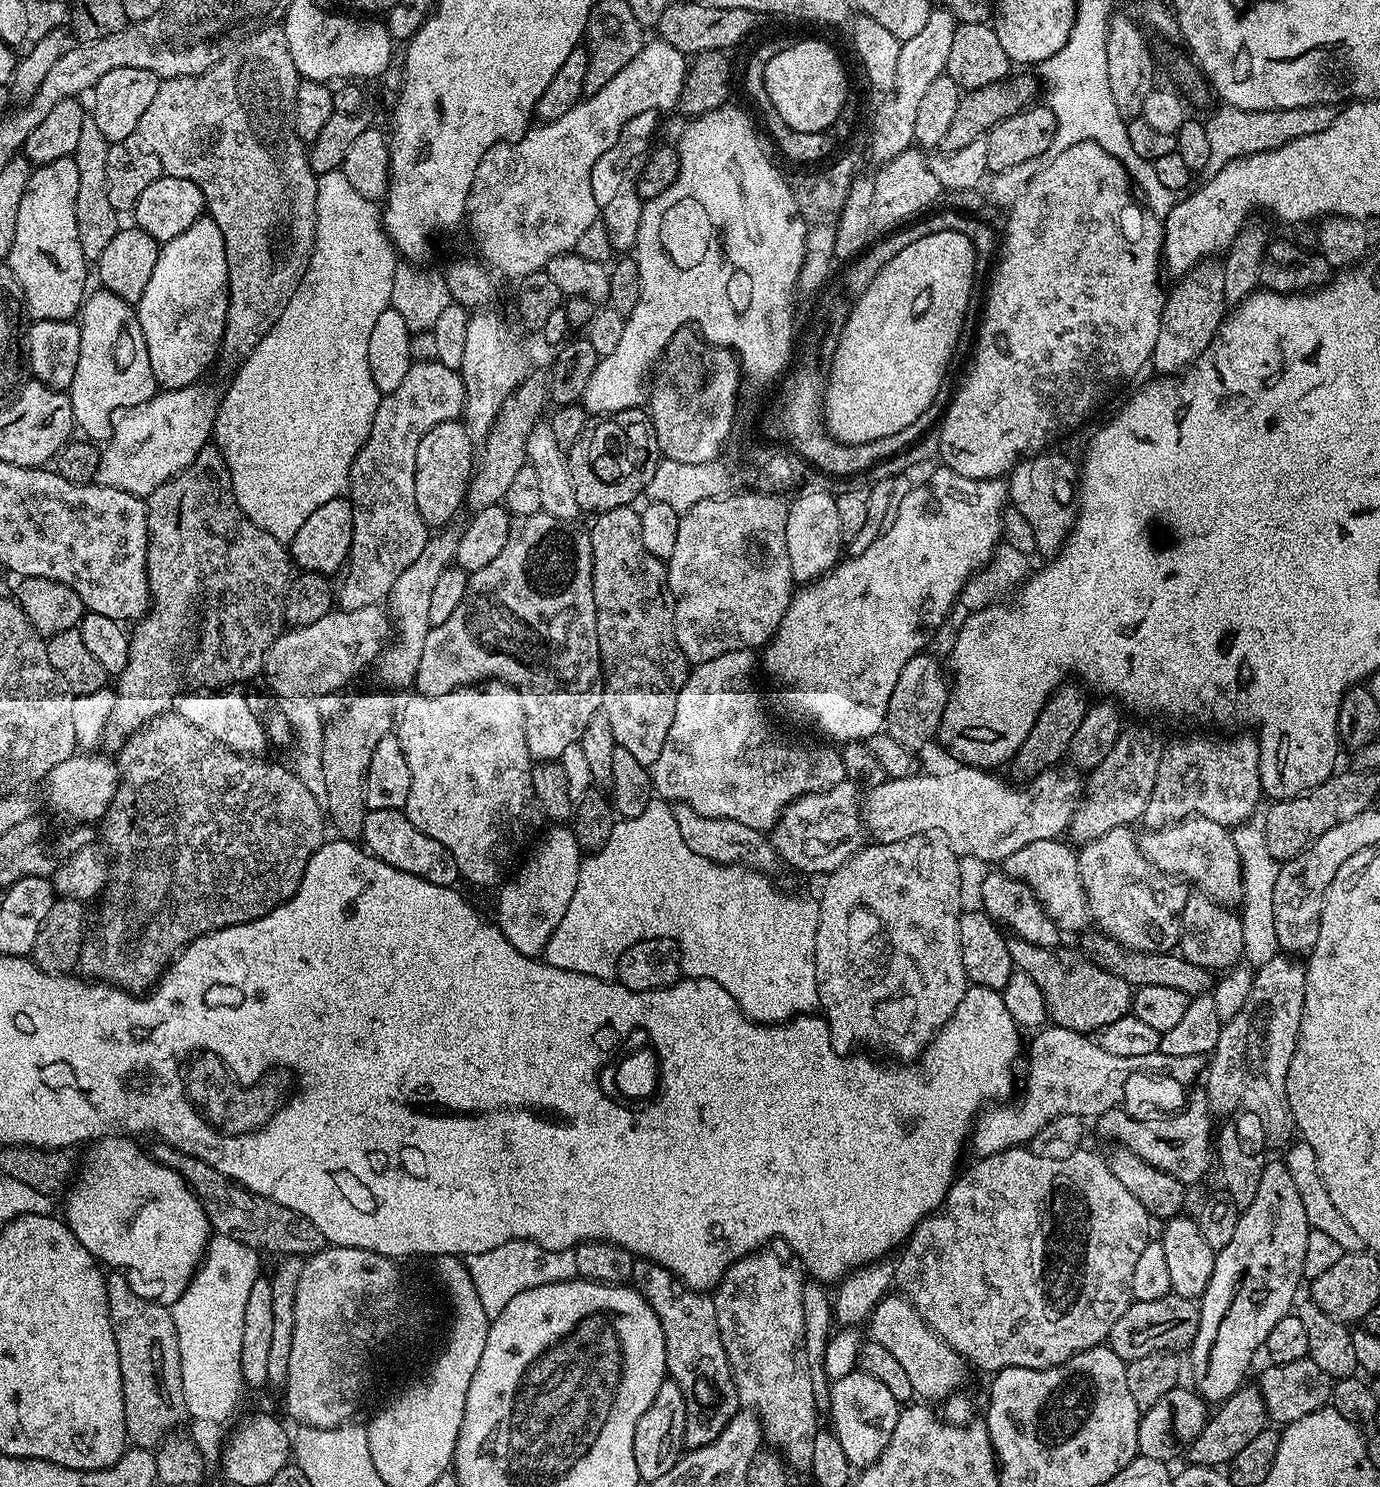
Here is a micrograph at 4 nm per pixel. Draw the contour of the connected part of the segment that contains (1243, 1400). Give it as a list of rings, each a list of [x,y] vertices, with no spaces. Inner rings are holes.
[[[1245,1382],[1241,1384],[1238,1391],[1223,1401],[1222,1406],[1217,1408],[1220,1409],[1217,1412],[1215,1409],[1209,1415],[1202,1434],[1198,1434],[1198,1438],[1194,1438],[1186,1446],[1188,1464],[1197,1464],[1207,1468],[1228,1466],[1236,1454],[1241,1453],[1258,1434],[1269,1427],[1268,1407],[1260,1393],[1259,1383]]]

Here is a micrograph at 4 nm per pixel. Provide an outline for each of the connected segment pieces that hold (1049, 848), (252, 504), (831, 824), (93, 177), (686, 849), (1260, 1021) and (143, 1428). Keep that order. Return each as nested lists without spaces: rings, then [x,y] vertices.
[[[1060,838],[1030,842],[1030,846],[1022,846],[1022,850],[1014,850],[1014,854],[1010,854],[1002,861],[1002,871],[1010,878],[1030,886],[1030,890],[1044,907],[1044,913],[1060,927],[1061,933],[1068,934],[1090,924],[1090,917],[1088,899],[1084,893],[1080,867],[1076,861],[1077,853],[1071,843],[1068,845],[1063,844],[1064,842]]]
[[[342,170],[327,172],[316,177],[316,237],[308,265],[299,286],[290,294],[290,302],[282,310],[278,322],[270,326],[268,333],[258,342],[258,346],[249,356],[244,357],[232,385],[220,396],[220,409],[216,411],[216,427],[214,429],[214,443],[220,449],[222,458],[232,475],[232,493],[236,495],[238,506],[262,530],[266,530],[281,542],[290,542],[294,534],[298,534],[302,522],[318,510],[318,506],[326,506],[326,502],[341,499],[349,491],[348,475],[352,469],[354,458],[358,450],[366,442],[370,434],[370,426],[374,422],[374,414],[380,405],[382,393],[371,378],[367,350],[369,349],[370,332],[378,316],[389,307],[391,291],[394,283],[394,272],[398,263],[398,253],[392,246],[388,233],[384,231],[384,222],[381,209],[377,201],[362,198],[354,186],[346,178]]]
[[[846,778],[824,792],[807,792],[790,802],[770,829],[770,843],[781,861],[800,872],[827,874],[838,870],[866,844],[862,796],[857,785]]]
[[[91,118],[82,122],[82,131],[78,137],[78,146],[72,151],[71,158],[78,166],[78,202],[74,202],[74,214],[78,218],[78,242],[82,242],[82,254],[85,261],[94,262],[106,250],[110,238],[118,230],[118,213],[110,206],[108,183],[106,182],[106,154],[108,140],[102,138],[102,130]]]
[[[654,798],[648,803],[646,810],[642,810],[642,814],[617,819],[610,830],[610,838],[606,842],[606,846],[591,853],[581,863],[578,886],[574,890],[574,898],[570,898],[570,906],[566,909],[566,918],[562,918],[562,922],[558,922],[558,930],[554,930],[550,942],[546,942],[542,959],[545,964],[550,966],[574,970],[578,974],[590,974],[599,980],[612,980],[616,975],[616,967],[622,954],[626,954],[626,950],[630,950],[630,946],[643,940],[657,938],[675,940],[682,946],[682,960],[687,971],[689,968],[689,973],[692,976],[705,976],[718,982],[718,986],[722,986],[726,990],[726,994],[730,994],[730,998],[734,998],[734,1002],[749,1020],[766,1025],[782,1024],[791,1020],[793,1016],[815,1013],[820,1006],[818,982],[816,981],[816,935],[820,917],[819,903],[815,899],[807,900],[804,896],[792,896],[787,900],[764,876],[767,875],[763,871],[753,870],[742,864],[715,864],[713,860],[702,858],[702,854],[694,854],[694,850],[690,850],[690,846],[686,846],[686,842],[682,842],[682,834],[678,830],[678,822],[674,818],[672,808],[663,799]]]
[[[1278,954],[1266,966],[1255,969],[1246,1006],[1234,1018],[1223,1021],[1218,1046],[1206,1064],[1208,1106],[1213,1113],[1245,1108],[1256,1116],[1264,1116],[1262,1127],[1267,1139],[1276,1144],[1287,1145],[1296,1126],[1286,1098],[1286,1074],[1302,1022],[1304,970],[1305,965],[1288,954]]]
[[[119,1270],[107,1273],[106,1298],[122,1370],[128,1439],[133,1445],[152,1450],[177,1431],[188,1416],[186,1398],[182,1394],[182,1366],[174,1318],[165,1305],[134,1294],[128,1277]]]

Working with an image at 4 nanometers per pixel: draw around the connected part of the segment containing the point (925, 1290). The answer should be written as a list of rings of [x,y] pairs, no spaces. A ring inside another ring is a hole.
[[[1014,1147],[1002,1150],[1000,1153],[990,1154],[989,1156],[981,1156],[968,1169],[959,1173],[958,1179],[953,1183],[952,1188],[948,1191],[948,1197],[944,1199],[942,1207],[933,1212],[932,1215],[922,1221],[908,1237],[903,1245],[902,1251],[899,1253],[900,1261],[895,1261],[895,1287],[899,1289],[903,1295],[912,1301],[913,1306],[918,1310],[918,1314],[937,1336],[941,1336],[947,1344],[955,1350],[958,1355],[964,1357],[973,1369],[981,1368],[987,1374],[995,1374],[1001,1372],[1004,1368],[1053,1368],[1062,1362],[1066,1362],[1074,1354],[1085,1352],[1091,1348],[1099,1348],[1107,1341],[1110,1330],[1114,1326],[1114,1322],[1118,1322],[1118,1318],[1122,1318],[1122,1314],[1126,1314],[1126,1310],[1132,1305],[1132,1291],[1130,1290],[1130,1278],[1134,1278],[1134,1266],[1138,1262],[1138,1257],[1142,1255],[1142,1250],[1146,1250],[1150,1233],[1148,1233],[1148,1224],[1150,1225],[1150,1217],[1146,1206],[1142,1206],[1142,1202],[1138,1202],[1138,1198],[1134,1198],[1134,1194],[1130,1194],[1130,1190],[1126,1190],[1126,1186],[1122,1186],[1122,1182],[1118,1182],[1118,1178],[1114,1178],[1114,1174],[1110,1174],[1110,1166],[1107,1159],[1103,1155],[1100,1156],[1096,1152],[1087,1152],[1081,1150],[1070,1154],[1070,1158],[1038,1158],[1038,1154],[1034,1154],[1027,1147]]]

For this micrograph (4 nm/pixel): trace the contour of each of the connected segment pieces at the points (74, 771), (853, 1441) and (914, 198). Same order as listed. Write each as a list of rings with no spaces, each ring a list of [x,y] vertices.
[[[74,754],[66,758],[66,762],[58,762],[58,766],[54,766],[54,770],[50,770],[46,777],[48,804],[58,815],[65,816],[68,822],[90,826],[94,820],[103,821],[120,784],[122,772],[117,761],[92,755],[96,754]]]
[[[853,1370],[850,1374],[831,1381],[828,1408],[836,1415],[834,1431],[838,1442],[842,1442],[842,1450],[846,1450],[846,1458],[856,1470],[875,1464],[890,1442],[890,1434],[894,1434],[894,1426],[902,1411],[894,1394],[890,1394],[890,1390],[882,1386],[882,1382],[859,1370]]]
[[[915,147],[907,148],[893,160],[883,161],[877,167],[880,169],[877,170],[876,177],[871,177],[870,222],[877,233],[887,234],[905,222],[927,213],[933,207],[931,204],[942,195],[938,178],[934,178],[929,161],[924,161],[923,155],[925,153]]]

